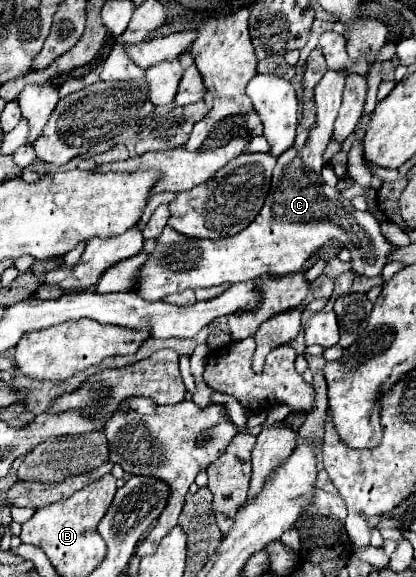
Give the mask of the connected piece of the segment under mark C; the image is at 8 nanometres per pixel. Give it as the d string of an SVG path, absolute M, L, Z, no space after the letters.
M328 70L324 74L324 78L320 80L320 84L316 86L316 92L314 92L316 94L316 124L312 126L304 148L286 150L278 158L276 168L274 168L274 176L272 176L272 190L268 192L268 198L266 198L260 214L254 218L254 222L246 230L242 230L240 234L236 234L232 238L224 238L224 240L186 238L186 236L178 234L176 230L172 230L170 226L166 226L156 240L156 248L148 254L148 260L136 272L134 288L136 288L136 294L140 298L144 298L148 302L156 302L168 294L176 294L176 292L182 292L186 288L210 288L210 286L220 286L224 282L236 284L236 282L244 282L244 278L256 278L256 276L264 276L264 274L270 274L270 276L294 274L302 268L302 264L314 252L318 252L322 246L326 246L332 240L340 242L342 246L346 246L350 250L352 270L356 274L380 276L382 268L388 264L388 256L394 252L394 244L390 244L386 240L386 236L382 234L380 222L374 218L374 214L358 212L350 200L340 200L338 190L324 188L324 182L320 178L320 172L324 168L322 156L324 156L326 146L332 138L332 124L338 116L344 80L346 80L346 76L342 72Z

